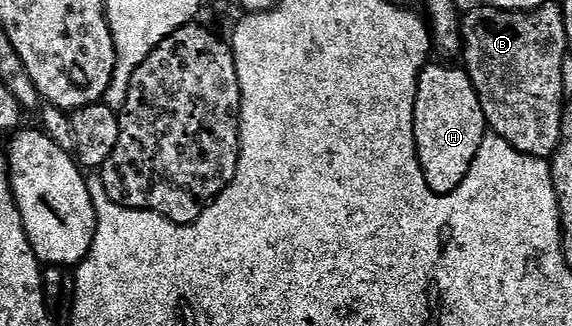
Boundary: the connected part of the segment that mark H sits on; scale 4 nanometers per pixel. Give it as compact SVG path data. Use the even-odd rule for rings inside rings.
M438 63L423 66L417 76L413 127L420 168L427 186L437 195L449 195L475 164L479 145L489 129L469 74L462 67Z

